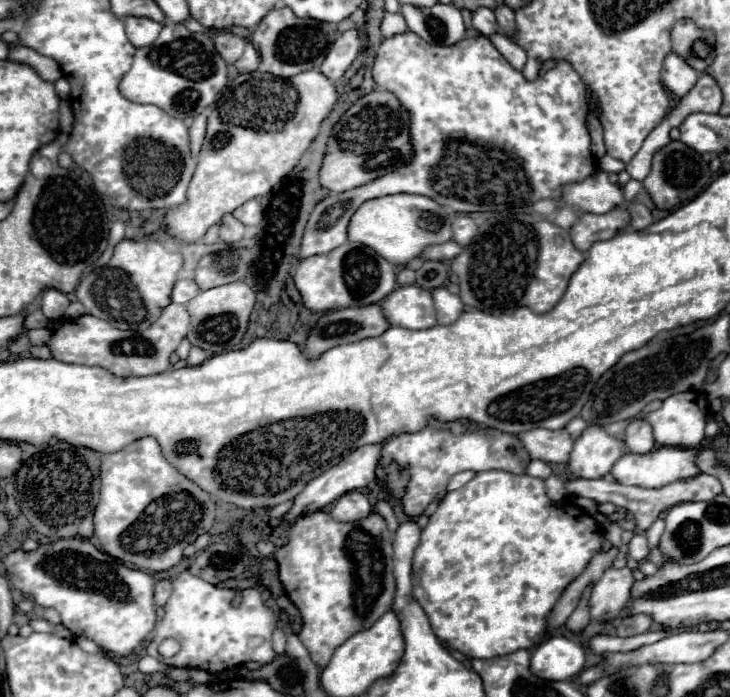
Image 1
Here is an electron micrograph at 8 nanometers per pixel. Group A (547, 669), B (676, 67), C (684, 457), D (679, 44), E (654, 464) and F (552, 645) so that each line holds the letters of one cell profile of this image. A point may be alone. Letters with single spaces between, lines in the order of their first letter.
A F
B
C E
D

